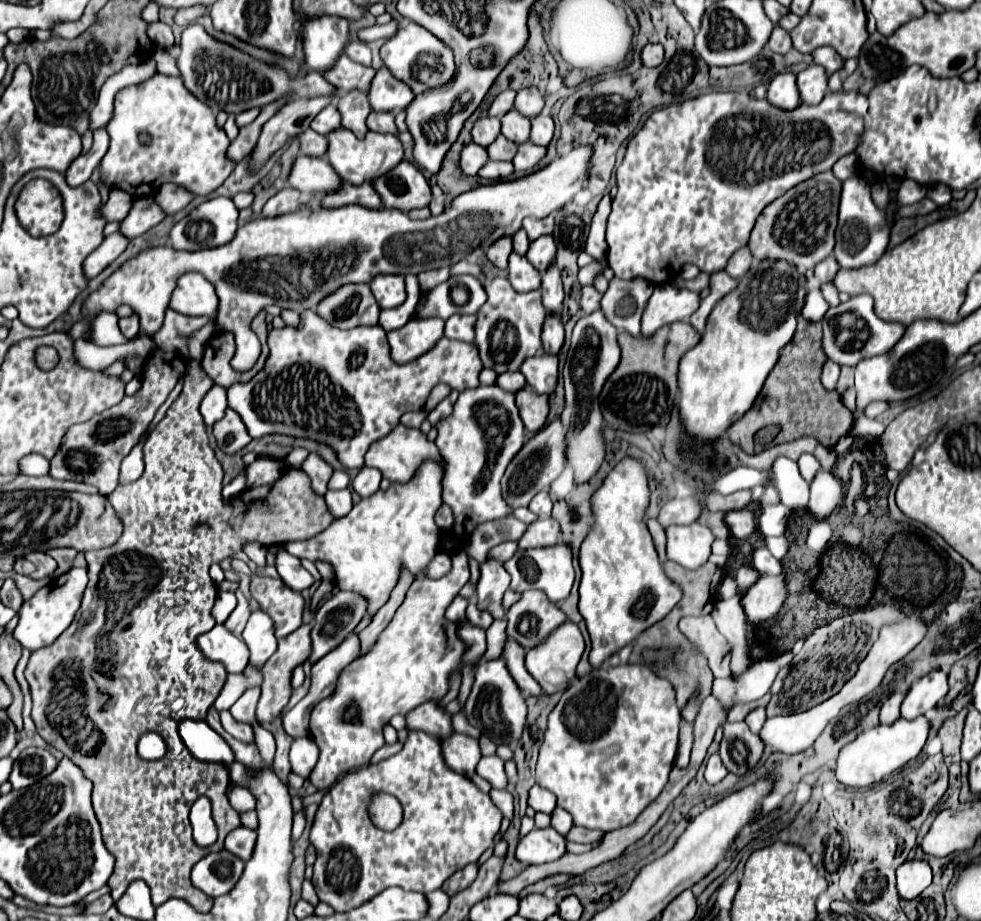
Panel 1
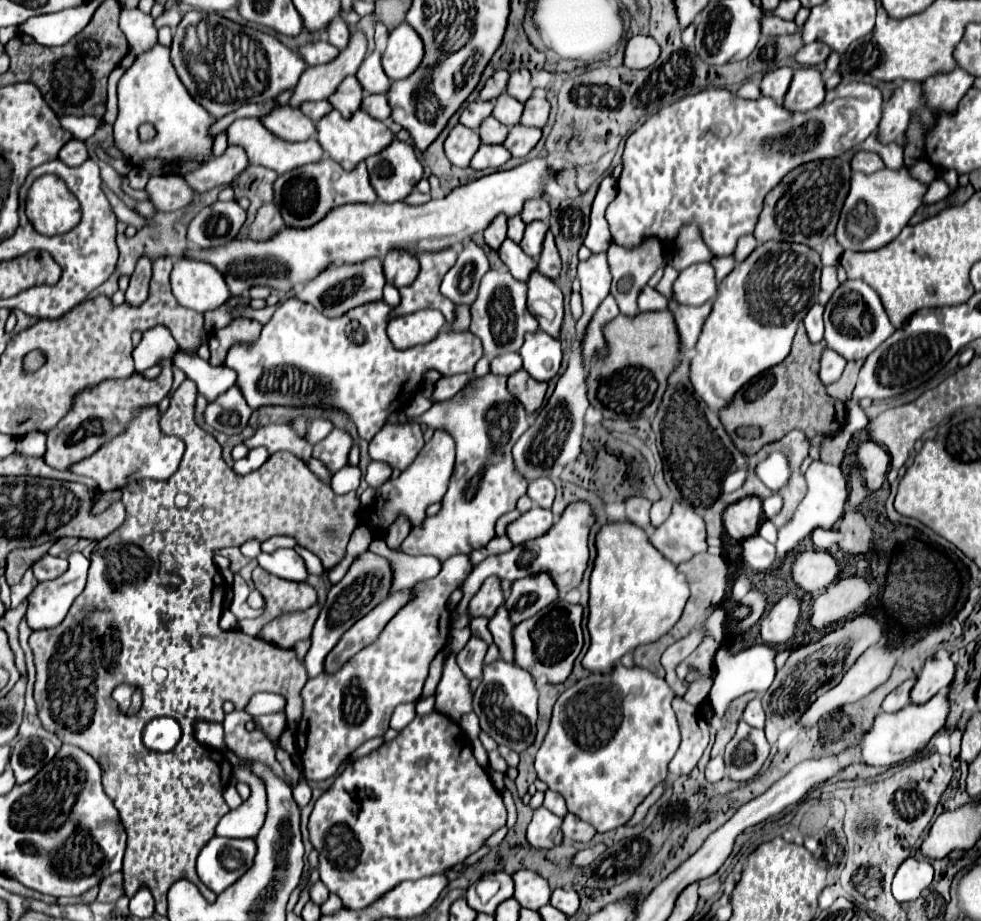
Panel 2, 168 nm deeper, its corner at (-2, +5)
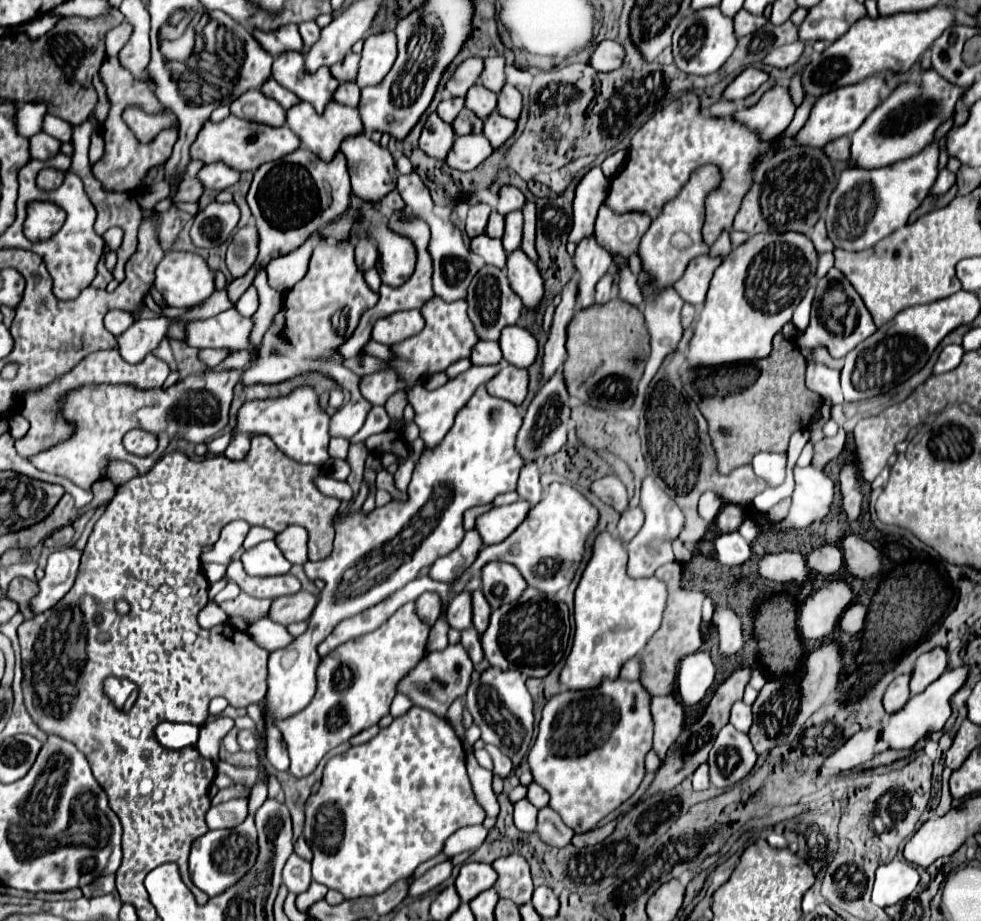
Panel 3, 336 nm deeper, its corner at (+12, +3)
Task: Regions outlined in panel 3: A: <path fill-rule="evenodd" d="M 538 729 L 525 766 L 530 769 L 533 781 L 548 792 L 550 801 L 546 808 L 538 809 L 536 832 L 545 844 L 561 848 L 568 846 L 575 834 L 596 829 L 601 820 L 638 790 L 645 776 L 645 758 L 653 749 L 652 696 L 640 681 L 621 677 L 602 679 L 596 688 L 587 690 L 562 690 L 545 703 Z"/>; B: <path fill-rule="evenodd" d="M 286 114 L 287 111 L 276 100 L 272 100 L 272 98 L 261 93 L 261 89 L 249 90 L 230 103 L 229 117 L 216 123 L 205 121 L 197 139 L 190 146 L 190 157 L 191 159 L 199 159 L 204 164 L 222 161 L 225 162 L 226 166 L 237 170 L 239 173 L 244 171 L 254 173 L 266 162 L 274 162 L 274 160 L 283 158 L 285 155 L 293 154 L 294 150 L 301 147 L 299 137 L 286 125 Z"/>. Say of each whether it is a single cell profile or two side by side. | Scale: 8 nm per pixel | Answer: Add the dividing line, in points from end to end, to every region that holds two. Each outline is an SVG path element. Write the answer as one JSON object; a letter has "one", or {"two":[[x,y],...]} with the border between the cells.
{"A":{"two":[[548,806],[561,819],[575,833]]},"B":{"two":[[230,114],[232,113],[248,121],[259,122],[273,127],[285,125]]}}

